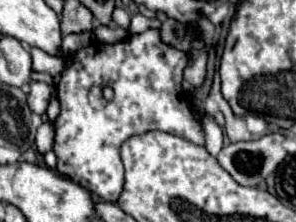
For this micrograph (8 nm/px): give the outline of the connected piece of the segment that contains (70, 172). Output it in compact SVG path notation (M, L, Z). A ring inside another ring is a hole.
M148 29L148 31L140 33L140 35L130 35L130 37L122 39L122 41L118 41L118 43L98 43L98 45L94 43L94 45L88 45L88 47L80 49L80 51L68 61L68 67L64 69L64 73L60 75L60 81L58 81L58 97L60 97L60 109L62 109L62 111L60 111L60 117L58 117L56 123L54 123L54 129L56 129L54 153L56 153L56 157L58 157L58 167L56 167L58 173L64 175L64 177L68 177L68 179L72 179L74 183L78 183L78 185L90 189L98 199L108 201L108 203L116 203L118 197L120 197L120 193L122 193L122 185L124 185L124 167L122 167L122 161L120 161L120 145L122 145L128 137L132 137L132 135L142 135L142 133L146 133L146 131L158 129L158 131L166 131L166 133L178 135L178 137L182 137L182 139L186 139L186 141L192 141L192 143L196 143L196 145L204 145L204 131L202 131L202 125L200 125L200 121L192 115L190 101L184 101L182 71L184 71L186 63L188 63L186 55L184 55L182 51L176 51L176 49L164 45L164 43L160 41L160 35L158 35L156 29Z

